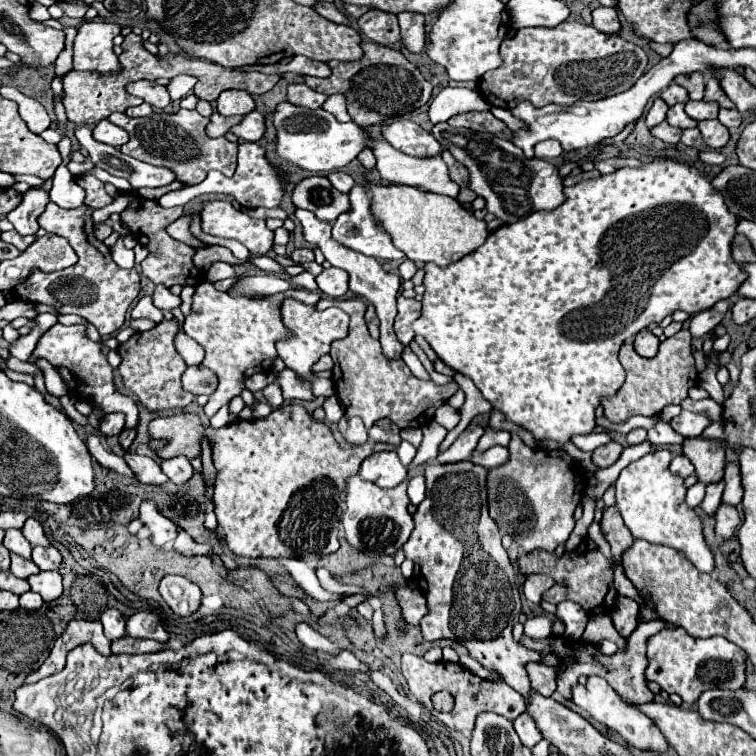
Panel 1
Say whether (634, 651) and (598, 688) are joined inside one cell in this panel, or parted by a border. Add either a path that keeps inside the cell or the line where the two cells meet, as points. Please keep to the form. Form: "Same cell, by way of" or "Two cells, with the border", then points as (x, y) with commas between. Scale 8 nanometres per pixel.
Two cells, with the border (588, 678), (591, 676), (603, 677), (606, 681), (609, 681), (612, 689), (616, 691), (621, 700), (631, 705), (639, 706)

